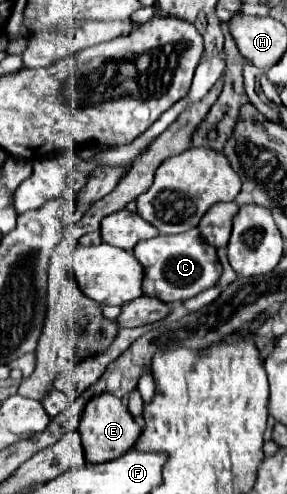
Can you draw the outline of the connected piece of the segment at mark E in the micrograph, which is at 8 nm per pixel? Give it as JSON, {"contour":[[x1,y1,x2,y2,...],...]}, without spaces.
{"contour":[[98,395,96,399,92,399,92,403,86,403,80,421,80,433,82,433,82,447,86,453,86,461,96,465,118,459,128,449,132,449,140,435,140,427,132,419,124,399,116,399,114,395]]}

